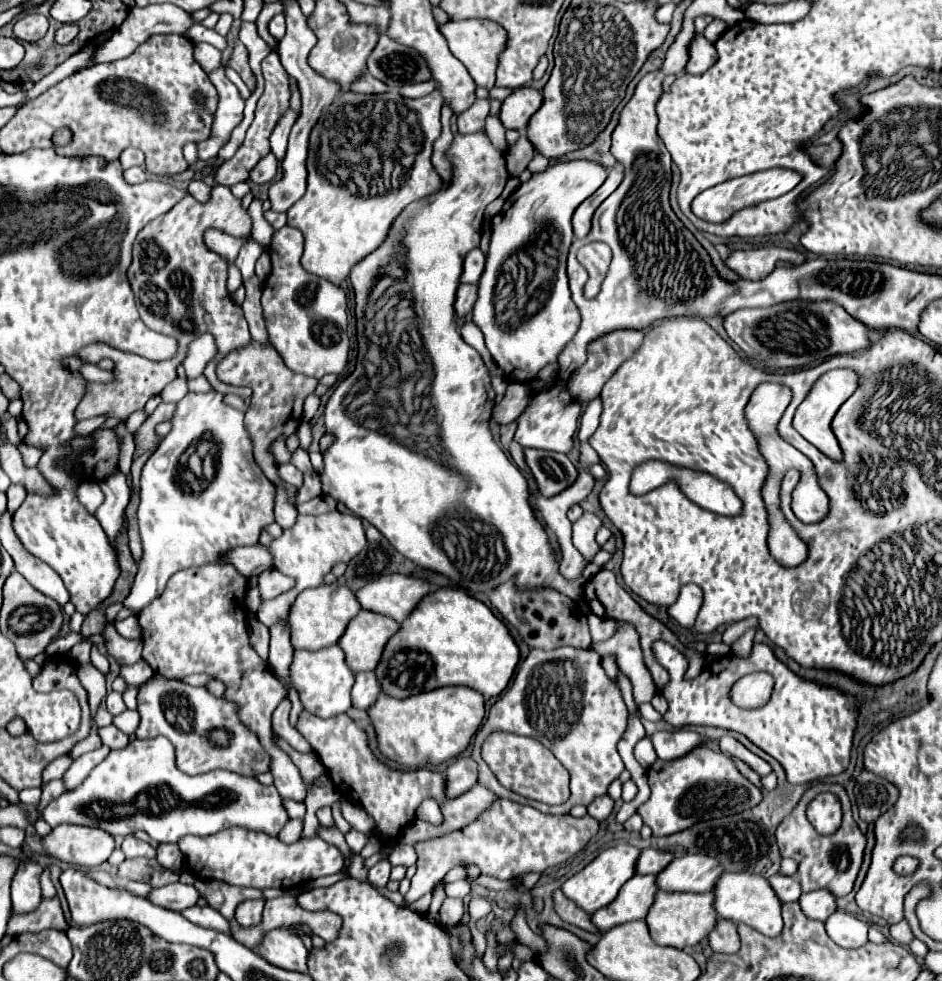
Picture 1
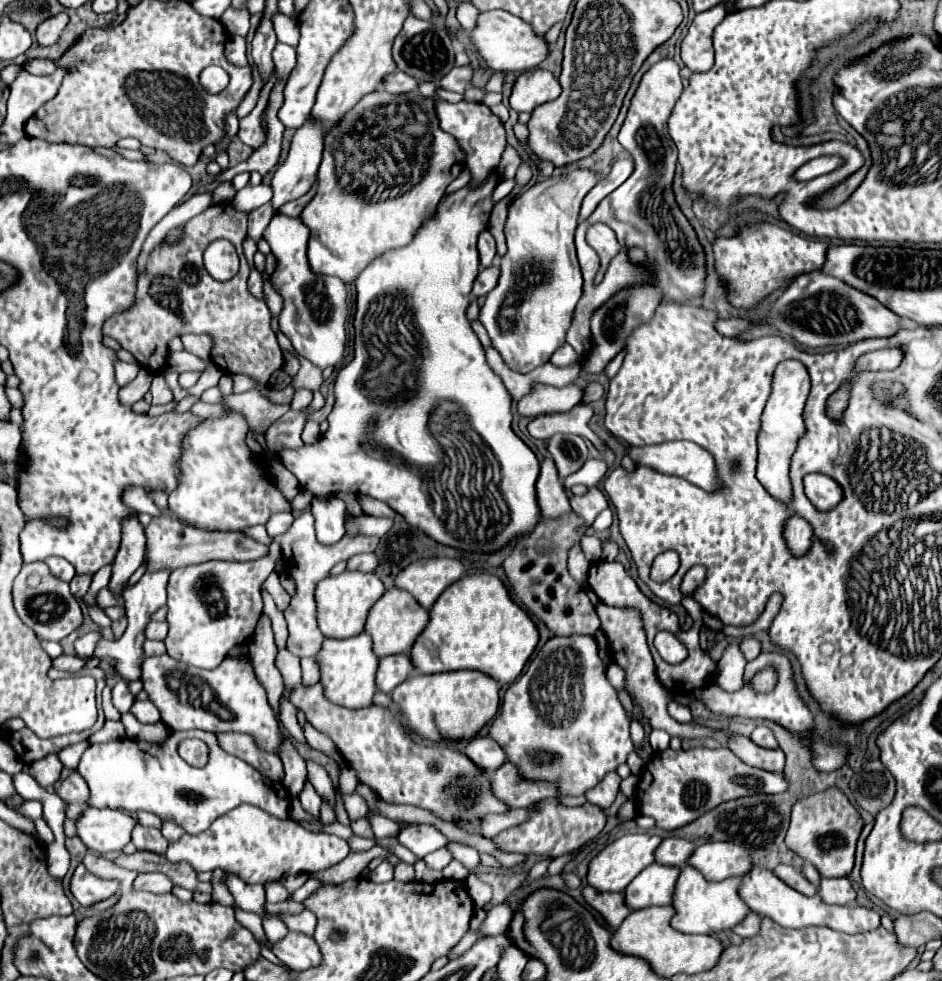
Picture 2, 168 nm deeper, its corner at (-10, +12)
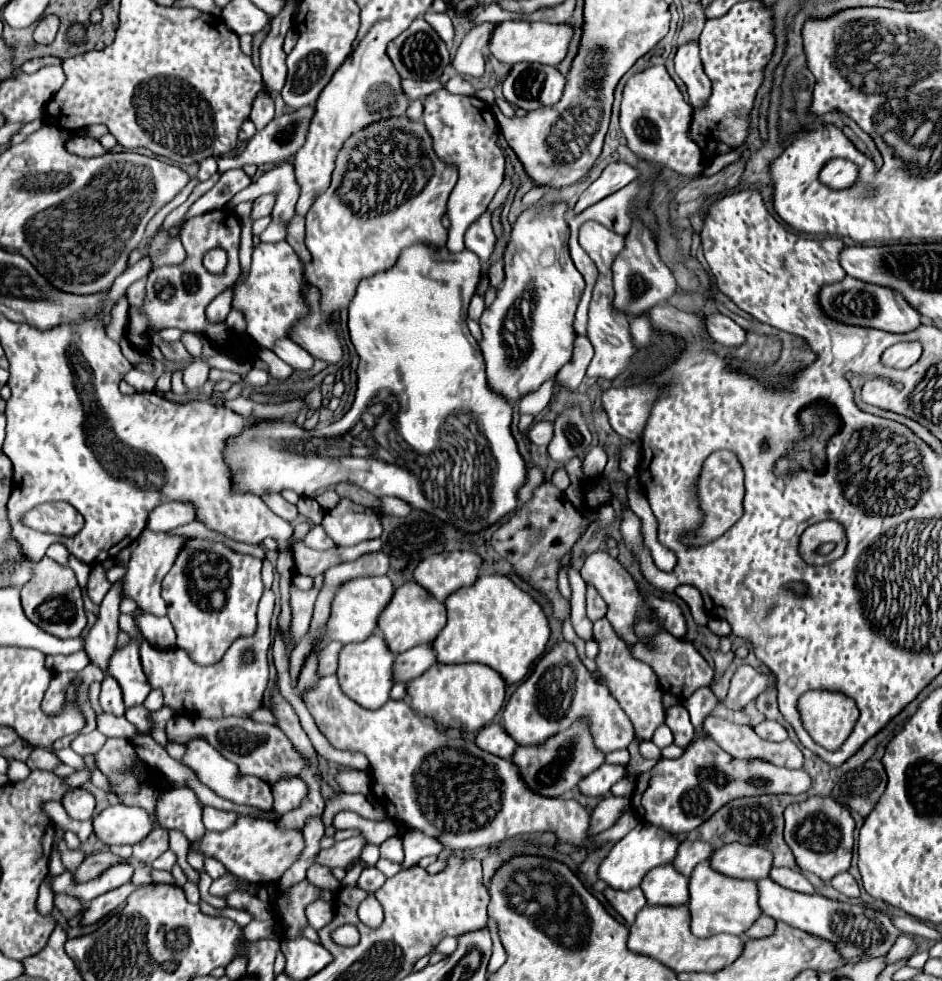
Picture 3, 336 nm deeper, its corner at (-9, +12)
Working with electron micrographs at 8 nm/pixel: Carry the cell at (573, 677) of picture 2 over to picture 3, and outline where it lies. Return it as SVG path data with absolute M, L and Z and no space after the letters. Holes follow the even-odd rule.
M561 641L533 669L529 679L509 697L503 709L503 727L517 745L539 745L547 737L567 729L577 717L591 717L591 733L595 745L603 751L627 749L635 731L629 717L619 709L619 703L609 697L609 691L585 669L571 643Z

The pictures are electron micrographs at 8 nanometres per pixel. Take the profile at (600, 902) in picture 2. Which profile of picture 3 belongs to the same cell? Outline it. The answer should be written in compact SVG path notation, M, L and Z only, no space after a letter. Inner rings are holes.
M605 889L605 897L611 901L611 905L617 909L617 913L625 919L627 925L633 925L635 915L647 905L647 899L643 891L631 889L631 891L617 891L617 889Z

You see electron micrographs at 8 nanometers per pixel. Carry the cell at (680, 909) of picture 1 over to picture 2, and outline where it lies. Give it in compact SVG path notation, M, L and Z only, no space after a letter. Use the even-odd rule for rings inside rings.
M684 867L680 871L680 877L676 881L676 891L672 897L672 907L676 913L670 919L670 925L680 933L694 933L694 935L712 935L732 929L750 911L738 897L738 885L740 877L730 877L720 883L710 883L694 867Z

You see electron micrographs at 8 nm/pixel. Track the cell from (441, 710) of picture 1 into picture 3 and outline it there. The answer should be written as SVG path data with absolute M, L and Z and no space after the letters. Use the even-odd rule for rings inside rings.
M435 663L421 677L413 679L407 687L407 695L411 697L411 707L435 723L443 721L443 725L461 725L469 727L469 731L477 731L493 721L505 701L505 679L497 675L491 667L481 663L459 663L445 665ZM457 695L457 697L455 697Z

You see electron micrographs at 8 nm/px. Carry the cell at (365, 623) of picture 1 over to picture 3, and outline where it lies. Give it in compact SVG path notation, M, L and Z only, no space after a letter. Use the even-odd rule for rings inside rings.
M409 581L405 585L401 585L399 589L395 589L393 599L387 605L387 609L381 613L377 627L383 633L389 649L393 653L401 653L401 651L407 651L407 649L411 649L415 645L431 643L441 633L445 623L447 623L445 605L441 601L437 601L421 585L415 585L415 581Z

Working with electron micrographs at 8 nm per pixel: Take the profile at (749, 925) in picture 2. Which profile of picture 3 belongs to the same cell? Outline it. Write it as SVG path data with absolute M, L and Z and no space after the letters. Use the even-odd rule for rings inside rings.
M761 915L745 935L749 939L763 939L763 937L769 937L769 935L775 933L775 925L777 925L777 921L773 917Z

